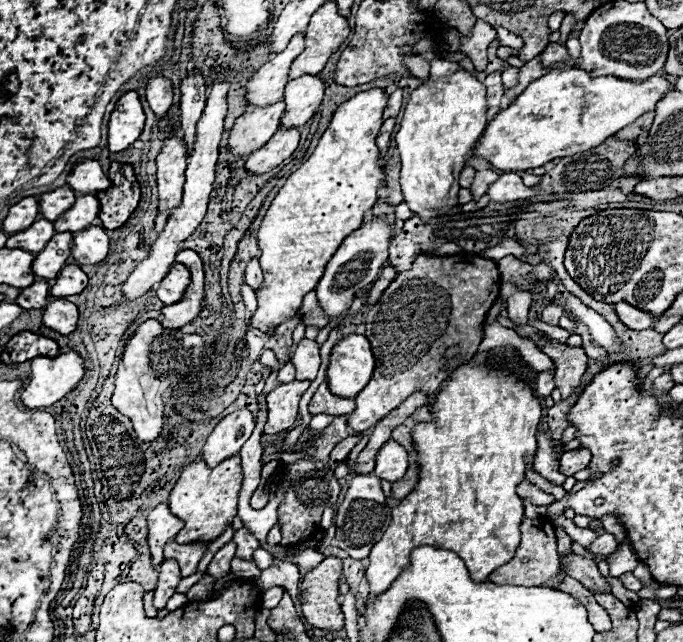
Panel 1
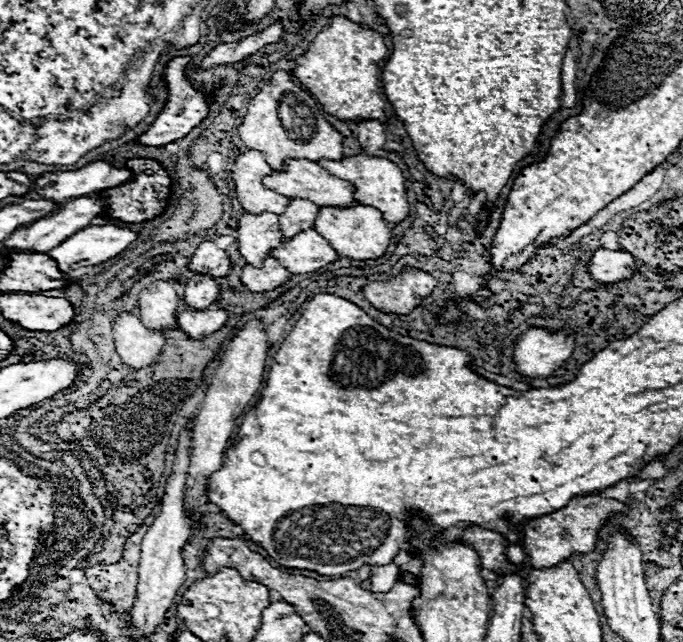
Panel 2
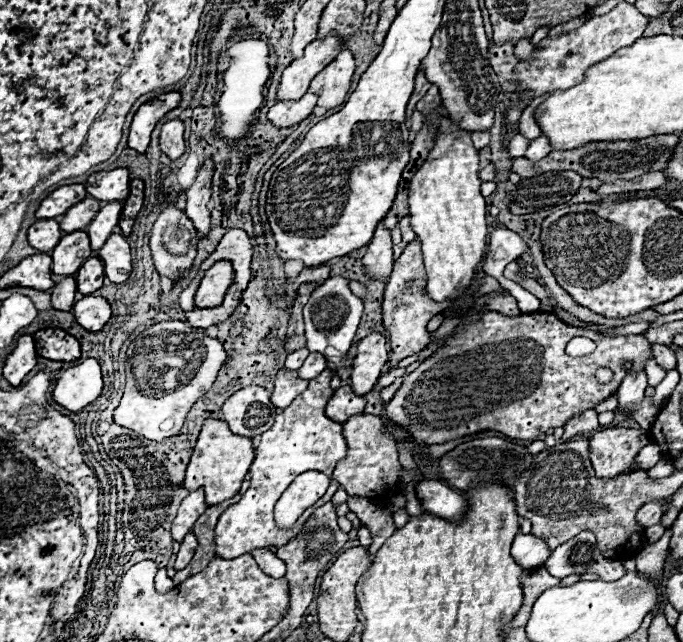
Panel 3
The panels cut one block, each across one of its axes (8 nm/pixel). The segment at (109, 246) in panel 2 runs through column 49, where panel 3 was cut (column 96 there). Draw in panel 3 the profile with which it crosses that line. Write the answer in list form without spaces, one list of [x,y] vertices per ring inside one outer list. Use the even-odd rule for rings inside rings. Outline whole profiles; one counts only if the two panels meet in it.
[[[112,234],[106,240],[106,244],[94,254],[102,258],[104,272],[110,282],[122,284],[128,280],[130,270],[132,270],[132,254],[130,254],[130,246],[122,234]]]

